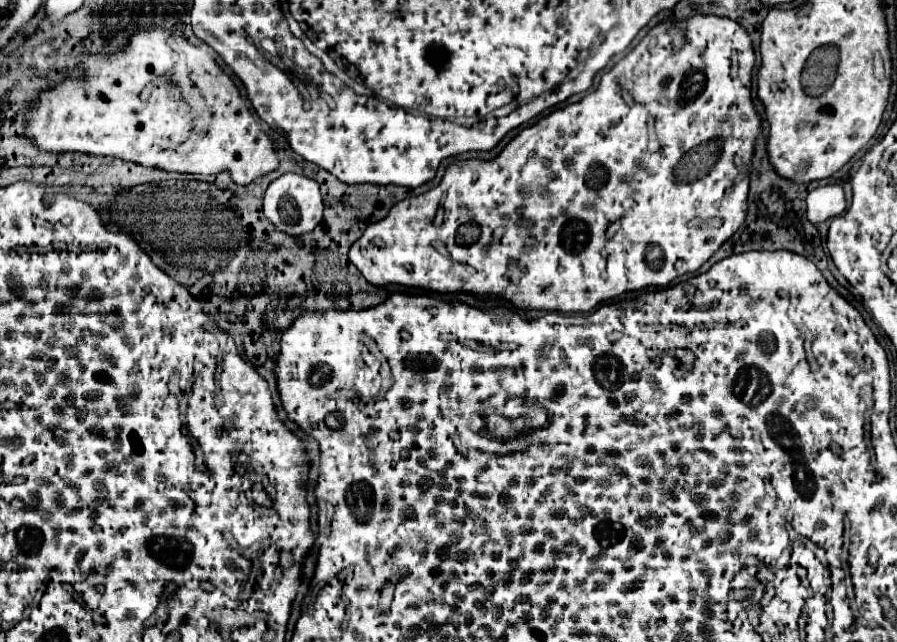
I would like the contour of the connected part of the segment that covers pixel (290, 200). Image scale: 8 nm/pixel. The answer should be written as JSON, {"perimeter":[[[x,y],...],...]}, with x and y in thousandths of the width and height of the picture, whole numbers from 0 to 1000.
{"perimeter":[[[315,271],[313,277],[300,287],[293,312],[293,333],[309,358],[322,368],[336,368],[336,364],[349,361],[360,340],[360,312],[358,312],[356,287],[342,274]]]}

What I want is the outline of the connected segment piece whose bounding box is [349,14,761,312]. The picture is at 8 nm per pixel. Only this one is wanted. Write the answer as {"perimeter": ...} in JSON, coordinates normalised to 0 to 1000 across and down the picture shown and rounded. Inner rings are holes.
{"perimeter":[[[777,22],[770,28],[770,34],[750,34],[750,31],[744,31],[730,44],[726,44],[721,50],[721,56],[692,93],[683,103],[681,112],[672,115],[670,128],[668,128],[668,137],[659,146],[654,146],[648,159],[643,162],[637,162],[628,171],[619,171],[616,178],[612,178],[610,184],[605,184],[601,193],[596,193],[594,199],[585,202],[581,212],[576,212],[574,218],[570,218],[561,237],[552,246],[552,249],[521,249],[521,252],[512,252],[512,255],[505,255],[498,262],[498,271],[496,277],[492,280],[492,287],[474,302],[467,302],[465,308],[458,308],[458,312],[447,312],[443,315],[436,330],[431,333],[431,340],[427,340],[425,346],[418,346],[414,349],[405,368],[391,383],[391,393],[389,393],[389,405],[400,417],[400,424],[407,430],[407,436],[416,445],[431,445],[431,442],[445,442],[445,445],[454,445],[454,449],[469,449],[469,452],[476,452],[476,455],[489,455],[489,458],[498,458],[498,455],[521,455],[521,458],[532,458],[532,461],[554,461],[554,464],[561,464],[565,470],[570,470],[574,480],[579,483],[612,483],[612,486],[657,486],[659,480],[663,480],[666,474],[674,470],[674,467],[681,467],[695,455],[706,455],[706,452],[715,452],[715,449],[721,449],[721,445],[744,445],[748,442],[753,433],[761,430],[761,427],[768,427],[768,424],[775,424],[779,421],[802,386],[806,377],[810,377],[819,361],[822,355],[828,349],[831,343],[831,333],[833,333],[833,299],[835,299],[835,259],[837,259],[837,240],[839,240],[839,227],[842,227],[842,215],[848,202],[848,187],[846,187],[846,178],[839,165],[839,156],[837,156],[837,109],[842,103],[842,81],[839,81],[839,72],[837,72],[837,59],[833,56],[833,50],[817,31],[813,28],[802,28],[802,25],[784,25],[784,22]],[[790,221],[799,221],[802,227],[788,227],[788,243],[768,243],[768,237],[773,231],[779,231],[781,224],[790,224]],[[755,274],[770,274],[768,283],[761,283],[761,280],[755,280]],[[489,324],[494,324],[494,336],[487,336]],[[681,349],[690,349],[688,355],[688,374],[679,374],[679,352]]]}

